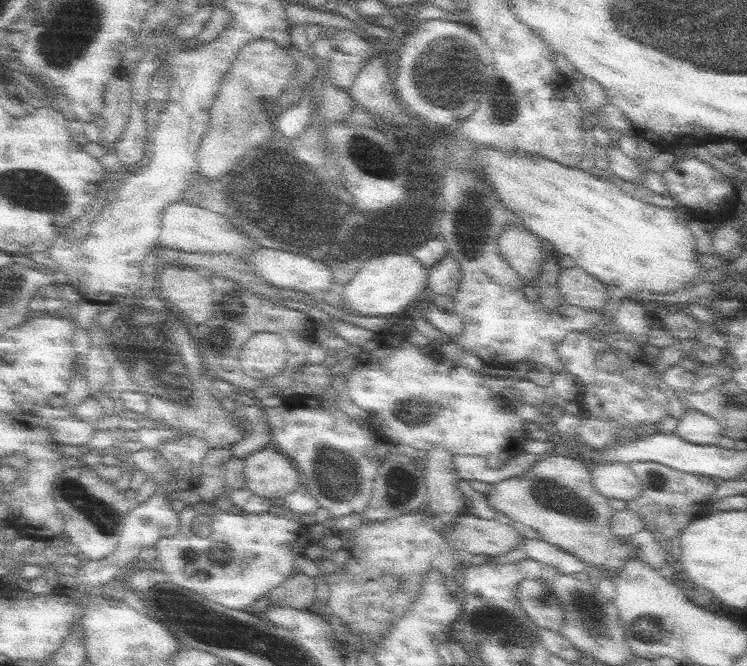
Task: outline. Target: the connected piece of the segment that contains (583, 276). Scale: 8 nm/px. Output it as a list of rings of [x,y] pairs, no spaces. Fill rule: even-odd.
[[[578,265],[562,268],[558,281],[565,302],[584,310],[606,310],[608,286]]]

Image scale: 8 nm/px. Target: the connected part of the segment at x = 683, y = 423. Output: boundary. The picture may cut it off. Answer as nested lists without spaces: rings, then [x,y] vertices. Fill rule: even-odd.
[[[688,407],[687,413],[679,419],[676,434],[686,442],[712,446],[718,445],[723,428],[715,418]]]

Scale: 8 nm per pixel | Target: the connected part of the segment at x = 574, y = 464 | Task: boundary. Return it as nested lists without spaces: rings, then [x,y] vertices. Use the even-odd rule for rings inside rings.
[[[547,454],[520,476],[510,477],[490,485],[493,489],[486,494],[486,501],[494,510],[506,515],[511,522],[525,524],[536,531],[545,542],[562,548],[590,567],[598,567],[606,575],[604,578],[611,580],[618,571],[624,569],[626,562],[638,555],[636,550],[638,546],[633,539],[622,540],[612,532],[610,521],[613,512],[616,511],[611,508],[608,497],[597,491],[593,485],[592,468],[586,467],[582,460]]]

